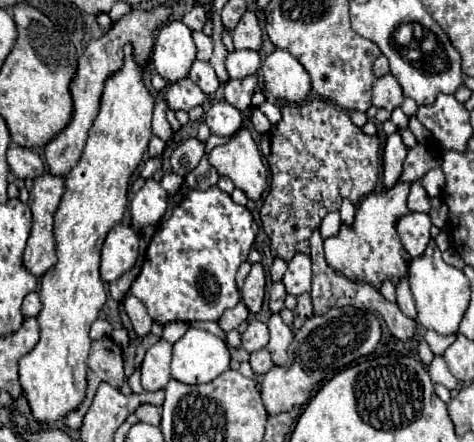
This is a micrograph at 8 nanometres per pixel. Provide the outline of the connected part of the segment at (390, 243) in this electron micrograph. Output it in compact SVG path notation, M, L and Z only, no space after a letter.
M398 182L392 190L366 196L356 210L354 224L352 226L342 224L338 236L324 240L324 252L326 252L328 264L352 280L358 280L358 282L366 280L374 286L380 286L384 278L390 278L392 282L396 282L400 276L406 276L410 258L394 226L396 226L396 220L400 220L410 212L406 208L408 192L410 192L410 184Z

